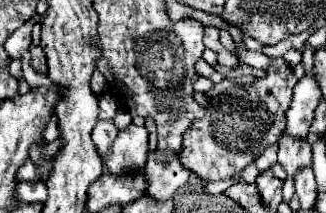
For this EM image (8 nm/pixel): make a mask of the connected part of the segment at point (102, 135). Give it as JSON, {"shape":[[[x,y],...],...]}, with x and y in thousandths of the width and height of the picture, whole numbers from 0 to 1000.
{"shape":[[[313,559],[301,568],[301,596],[288,596],[282,615],[282,662],[307,728],[325,728],[344,700],[356,634],[362,634],[362,606],[350,596],[344,568],[313,568]]]}

